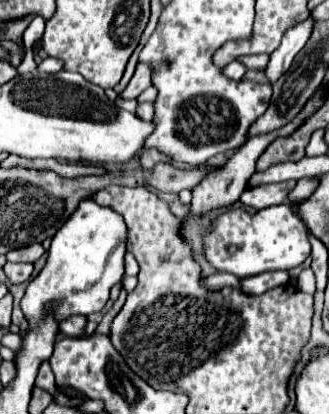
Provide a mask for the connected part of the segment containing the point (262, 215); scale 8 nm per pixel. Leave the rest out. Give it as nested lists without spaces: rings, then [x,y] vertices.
[[[288,204],[270,206],[248,214],[246,210],[228,210],[214,222],[212,232],[204,238],[206,258],[220,272],[230,272],[238,278],[256,276],[268,270],[292,270],[310,256],[308,232]]]

